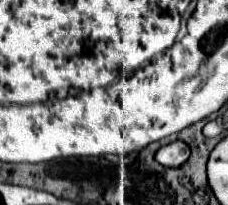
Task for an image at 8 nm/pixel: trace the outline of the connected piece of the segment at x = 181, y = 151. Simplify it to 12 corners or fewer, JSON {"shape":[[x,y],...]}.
{"shape":[[174,140],[156,152],[156,162],[178,168],[188,160],[190,148]]}

